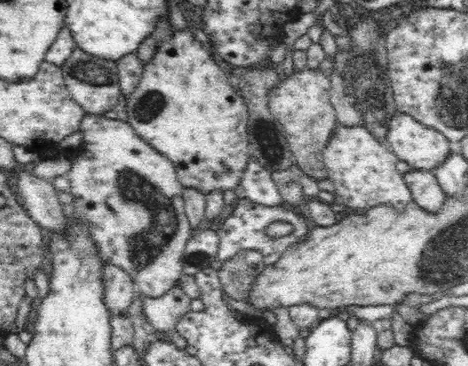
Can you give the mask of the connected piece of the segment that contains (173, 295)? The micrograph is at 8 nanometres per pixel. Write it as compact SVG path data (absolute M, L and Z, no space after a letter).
M176 286L156 298L140 295L143 298L145 318L148 318L148 323L159 332L175 330L182 316L190 311L191 299L181 287Z

